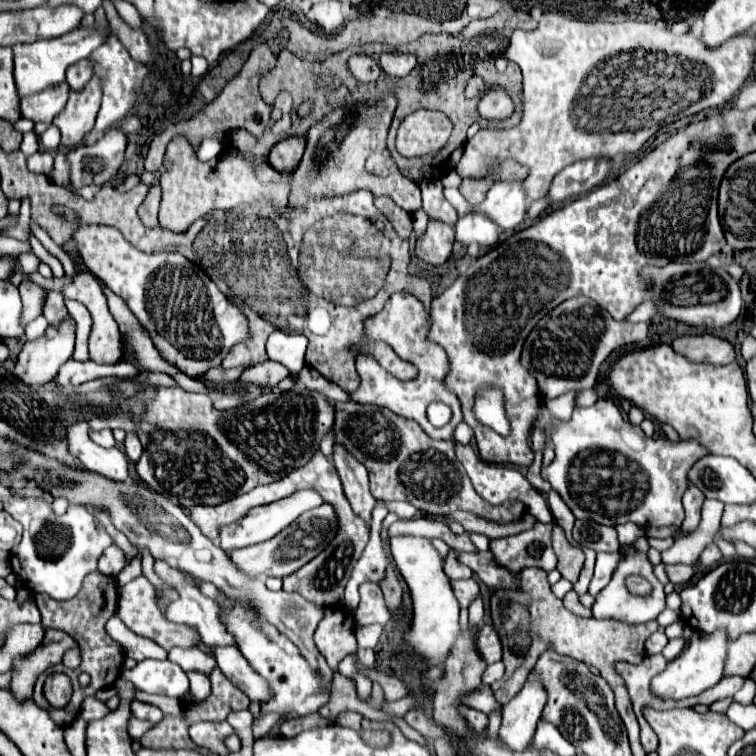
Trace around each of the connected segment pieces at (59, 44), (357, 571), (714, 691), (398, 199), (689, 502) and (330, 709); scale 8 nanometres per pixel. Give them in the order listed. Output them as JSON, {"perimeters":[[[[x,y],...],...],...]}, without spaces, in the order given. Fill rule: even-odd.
{"perimeters":[[[[94,26],[90,28],[76,28],[74,32],[68,32],[66,36],[58,36],[54,40],[36,40],[34,44],[16,44],[14,46],[14,82],[18,88],[20,98],[32,96],[38,92],[44,92],[50,86],[56,86],[64,82],[64,72],[70,64],[88,58],[94,48],[104,44],[104,40],[112,32],[100,32]]],[[[374,526],[370,532],[368,546],[360,556],[358,564],[354,566],[352,580],[356,582],[356,586],[360,586],[362,582],[380,582],[384,578],[386,566],[388,566],[388,554],[380,540],[380,528]]],[[[730,676],[730,678],[722,678],[714,688],[706,690],[704,694],[698,694],[698,696],[692,696],[688,700],[680,700],[676,702],[674,706],[678,708],[692,708],[696,704],[712,704],[714,700],[720,700],[720,698],[726,698],[726,696],[734,696],[744,684],[744,678],[742,676]]],[[[384,98],[378,106],[346,104],[324,116],[308,132],[306,152],[300,160],[300,168],[288,176],[290,196],[288,202],[294,208],[304,208],[308,198],[332,198],[344,196],[354,190],[370,190],[374,196],[390,196],[406,212],[422,208],[422,196],[418,184],[402,176],[396,162],[386,148],[386,134],[396,110],[396,98]]],[[[690,486],[684,494],[684,510],[686,510],[686,518],[684,518],[684,524],[680,528],[680,536],[686,536],[690,534],[698,524],[700,524],[700,508],[702,508],[702,502],[704,502],[704,494],[700,488],[696,486]]],[[[334,669],[333,684],[330,694],[330,702],[326,702],[326,706],[322,710],[318,710],[320,716],[328,719],[335,720],[338,715],[346,710],[358,712],[368,720],[394,720],[398,726],[402,726],[400,718],[388,716],[376,708],[372,708],[370,704],[358,700],[355,683],[352,680]]]]}

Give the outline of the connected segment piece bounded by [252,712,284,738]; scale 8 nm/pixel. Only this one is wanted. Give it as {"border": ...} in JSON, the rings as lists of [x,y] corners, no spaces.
{"border":[[[278,712],[276,714],[270,714],[270,716],[262,716],[260,720],[256,720],[254,722],[254,726],[252,726],[252,732],[254,732],[254,738],[262,738],[262,736],[266,736],[280,720],[282,720],[284,716],[278,716]]]}

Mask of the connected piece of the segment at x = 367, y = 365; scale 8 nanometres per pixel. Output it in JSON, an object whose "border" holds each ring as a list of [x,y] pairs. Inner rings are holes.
{"border":[[[396,292],[392,294],[384,308],[376,314],[364,320],[364,336],[368,336],[368,340],[372,342],[386,342],[390,348],[394,348],[394,352],[412,362],[418,368],[418,378],[416,380],[398,380],[396,376],[392,376],[390,372],[386,372],[370,354],[358,352],[356,354],[356,370],[360,374],[360,386],[356,392],[348,394],[350,400],[360,402],[360,404],[376,404],[376,406],[386,406],[392,412],[396,412],[398,416],[406,416],[410,420],[416,420],[430,438],[434,440],[452,440],[454,442],[454,428],[462,422],[462,412],[460,412],[460,402],[458,398],[448,392],[442,384],[446,372],[448,372],[448,356],[444,352],[444,348],[440,344],[430,342],[428,338],[430,332],[430,324],[428,324],[428,312],[422,306],[422,302],[408,294],[408,292]],[[432,400],[440,400],[444,404],[448,404],[452,408],[452,420],[450,424],[446,424],[444,428],[434,428],[428,418],[426,418],[426,406]]]}

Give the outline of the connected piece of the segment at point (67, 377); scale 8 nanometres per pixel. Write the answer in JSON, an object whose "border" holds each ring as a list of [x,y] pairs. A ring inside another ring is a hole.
{"border":[[[68,360],[58,376],[56,376],[56,384],[60,386],[80,385],[88,380],[100,378],[100,376],[134,376],[138,374],[138,368],[134,368],[134,364],[130,362],[116,362],[116,364],[96,364],[92,360],[88,362],[76,362],[76,360]]]}

